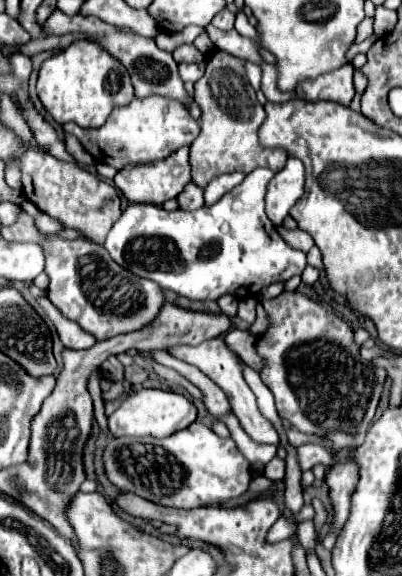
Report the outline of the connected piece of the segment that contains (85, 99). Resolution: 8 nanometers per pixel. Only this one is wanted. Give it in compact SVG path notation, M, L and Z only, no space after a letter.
M75 41L57 55L41 63L37 95L57 123L77 123L79 127L101 127L111 111L131 103L135 97L125 65L95 41Z

